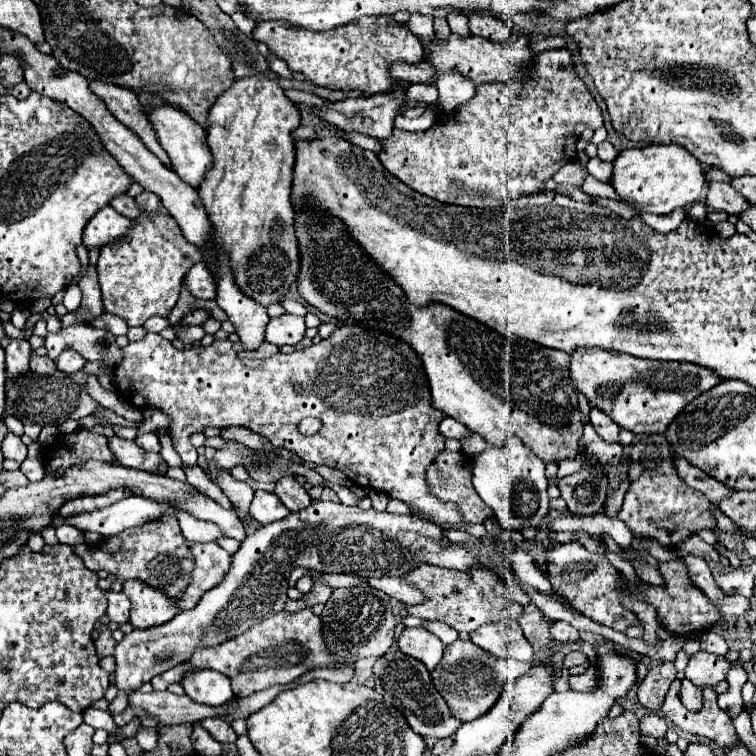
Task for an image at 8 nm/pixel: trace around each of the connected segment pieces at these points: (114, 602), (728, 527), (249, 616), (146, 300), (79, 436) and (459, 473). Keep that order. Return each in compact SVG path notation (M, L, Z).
M107 593L107 599L109 599L109 607L107 607L107 615L111 621L123 625L129 621L129 599L125 597L125 593Z
M711 507L711 511L713 511L713 515L715 515L715 519L717 519L717 527L719 529L723 529L723 531L733 531L735 535L739 535L737 531L735 531L735 525L733 525L733 521L729 519L729 517L725 517L721 511L717 511L715 507Z
M313 501L307 509L291 513L289 517L281 519L279 523L269 523L259 527L255 533L247 535L237 553L231 555L231 567L229 573L225 575L225 581L221 585L215 585L201 597L199 605L193 609L187 609L183 613L177 613L169 623L157 625L153 629L135 629L123 637L121 643L117 643L113 657L117 659L117 669L115 669L115 685L119 687L119 695L111 701L109 713L117 715L127 709L127 693L125 691L135 691L143 683L151 681L155 675L161 675L175 665L185 663L191 655L193 649L197 647L213 647L221 645L221 641L229 641L229 637L237 637L245 633L251 625L257 625L257 621L263 621L265 617L271 617L273 613L283 611L285 601L287 601L287 579L293 567L311 567L315 571L325 571L325 573L355 573L359 577L401 577L407 571L411 571L417 565L439 565L447 569L471 569L479 565L479 559L463 549L457 543L445 541L441 535L441 527L433 525L425 519L419 519L415 515L391 515L387 511L379 513L375 509L363 511L359 507L345 507L341 503L331 503L331 501Z
M141 213L127 235L101 247L97 273L103 309L125 319L129 327L143 325L153 315L167 317L179 299L185 271L199 261L201 251L183 241L183 233L171 215Z
M77 429L73 433L59 433L53 443L43 447L45 469L69 469L88 460L99 460L116 465L121 463L109 449L105 435Z
M445 449L428 466L426 481L427 485L429 485L429 493L433 493L433 497L437 497L439 501L453 503L457 507L457 511L461 513L461 517L465 517L467 523L483 523L489 515L493 515L493 511L481 501L481 497L473 489L471 467L473 467L473 461L467 459L463 453L453 453L453 451Z

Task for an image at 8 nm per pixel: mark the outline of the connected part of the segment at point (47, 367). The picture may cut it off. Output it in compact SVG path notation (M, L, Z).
M31 355L31 371L35 371L37 375L53 375L55 373L55 361L51 357Z

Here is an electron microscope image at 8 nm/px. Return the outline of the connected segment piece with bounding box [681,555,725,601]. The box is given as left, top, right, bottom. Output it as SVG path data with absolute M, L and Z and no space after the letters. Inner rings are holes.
M685 555L685 557L681 557L681 561L685 563L689 579L693 581L693 585L697 585L711 601L719 601L719 599L725 597L725 593L715 585L711 569L709 569L709 565L707 565L707 561L703 557Z

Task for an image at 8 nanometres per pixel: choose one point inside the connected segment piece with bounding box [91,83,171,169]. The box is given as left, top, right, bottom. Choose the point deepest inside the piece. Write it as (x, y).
(123, 103)

